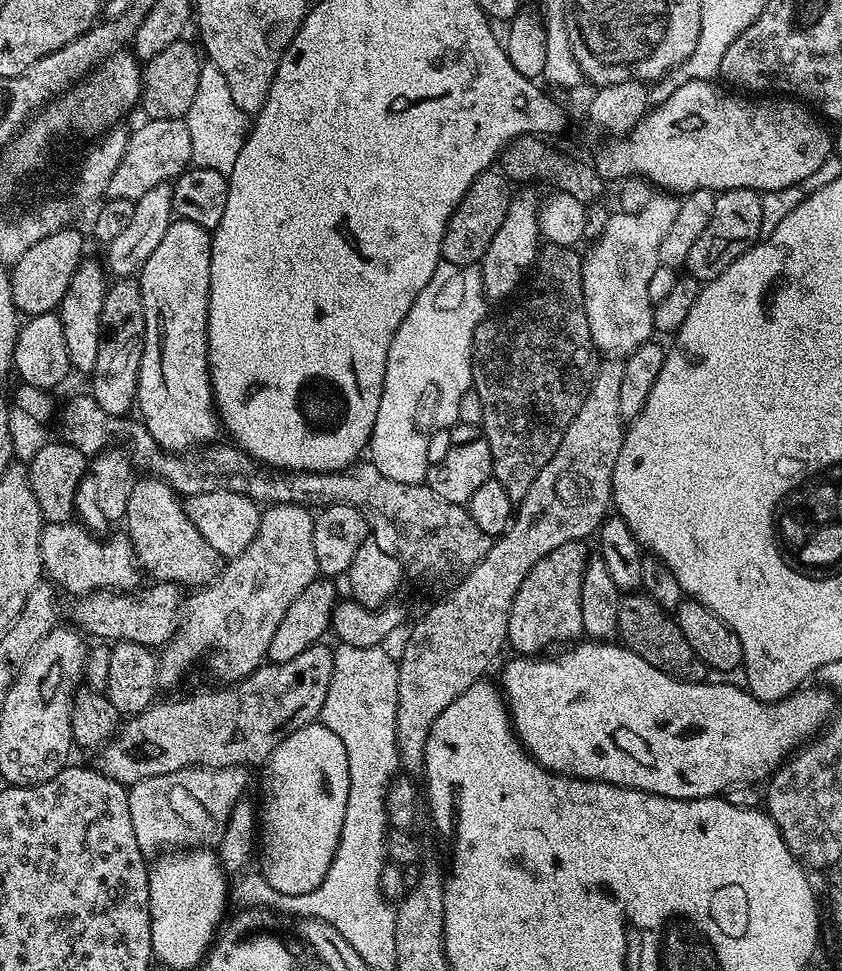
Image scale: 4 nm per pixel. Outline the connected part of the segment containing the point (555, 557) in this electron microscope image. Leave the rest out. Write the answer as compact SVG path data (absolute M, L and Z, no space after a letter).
M581 541L566 542L558 550L550 550L542 562L526 574L522 586L510 610L507 643L517 648L520 654L540 654L551 644L564 646L581 639L582 626L582 580L590 559L590 552Z

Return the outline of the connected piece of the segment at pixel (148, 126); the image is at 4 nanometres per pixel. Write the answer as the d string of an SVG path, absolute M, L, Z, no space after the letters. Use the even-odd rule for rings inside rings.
M145 119L144 125L128 137L126 154L118 162L118 168L110 177L106 193L107 199L126 198L137 200L146 194L146 190L154 190L154 186L175 181L184 169L192 164L190 154L190 130L184 120L150 120Z

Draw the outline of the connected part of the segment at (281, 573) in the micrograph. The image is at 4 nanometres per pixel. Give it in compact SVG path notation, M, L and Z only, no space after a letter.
M273 504L265 507L260 513L260 525L258 526L258 534L254 534L254 542L250 542L250 546L246 546L246 550L242 550L242 554L231 557L223 565L222 571L211 584L201 587L192 597L187 597L186 603L183 605L183 616L180 621L180 627L177 628L176 633L171 640L164 645L162 651L159 653L158 659L160 661L160 684L176 684L188 672L188 667L191 666L195 660L203 658L207 652L216 652L216 657L213 658L212 664L216 667L216 672L220 676L225 676L225 681L235 682L244 679L245 676L251 676L257 668L265 663L268 651L270 650L270 642L274 639L274 630L278 630L278 622L282 622L282 614L286 614L286 610L290 610L290 606L294 603L294 598L298 598L298 594L302 594L302 590L306 590L306 586L310 586L318 579L316 570L316 559L314 558L314 516L309 509L302 504Z

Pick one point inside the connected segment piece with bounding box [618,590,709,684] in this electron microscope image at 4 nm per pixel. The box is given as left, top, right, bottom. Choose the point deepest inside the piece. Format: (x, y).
(649, 630)

